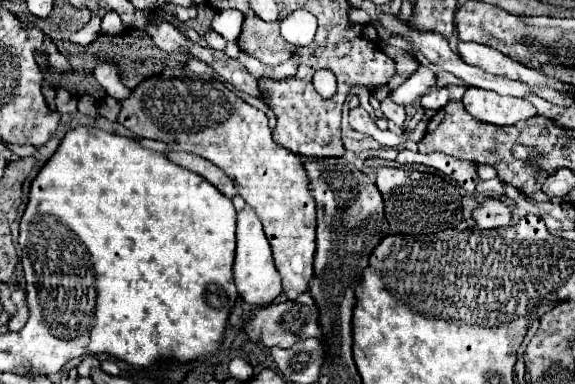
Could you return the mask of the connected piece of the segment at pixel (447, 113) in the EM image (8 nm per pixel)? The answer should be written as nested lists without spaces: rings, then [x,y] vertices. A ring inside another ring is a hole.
[[[450,101],[448,105],[444,105],[442,109],[438,109],[438,113],[430,119],[428,129],[424,139],[418,143],[418,151],[420,153],[446,153],[452,155],[456,159],[468,159],[472,163],[486,163],[496,167],[498,177],[508,183],[514,185],[516,189],[524,191],[528,197],[536,199],[536,201],[548,201],[548,197],[540,191],[540,185],[544,181],[544,177],[548,175],[546,171],[538,169],[536,177],[534,177],[534,189],[532,183],[526,183],[526,161],[518,161],[512,155],[512,145],[516,143],[514,135],[512,135],[512,127],[498,127],[498,125],[488,125],[484,121],[476,121],[474,117],[470,117],[470,113],[464,109],[462,101]]]

